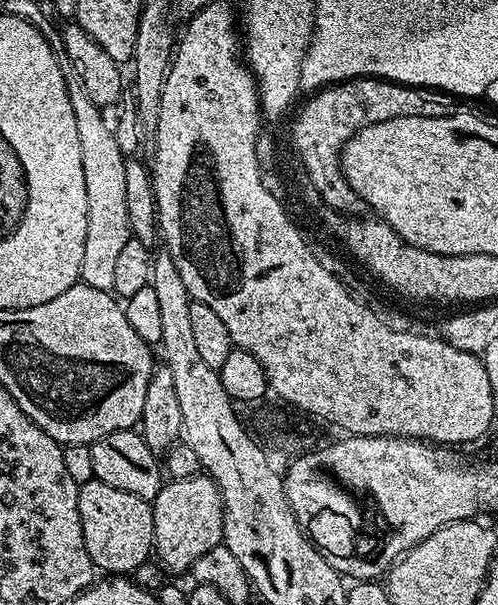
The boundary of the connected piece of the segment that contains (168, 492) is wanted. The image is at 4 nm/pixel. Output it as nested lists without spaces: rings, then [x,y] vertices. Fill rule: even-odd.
[[[197,475],[167,480],[152,504],[154,553],[167,574],[185,574],[204,551],[222,544],[222,500],[212,478]]]

